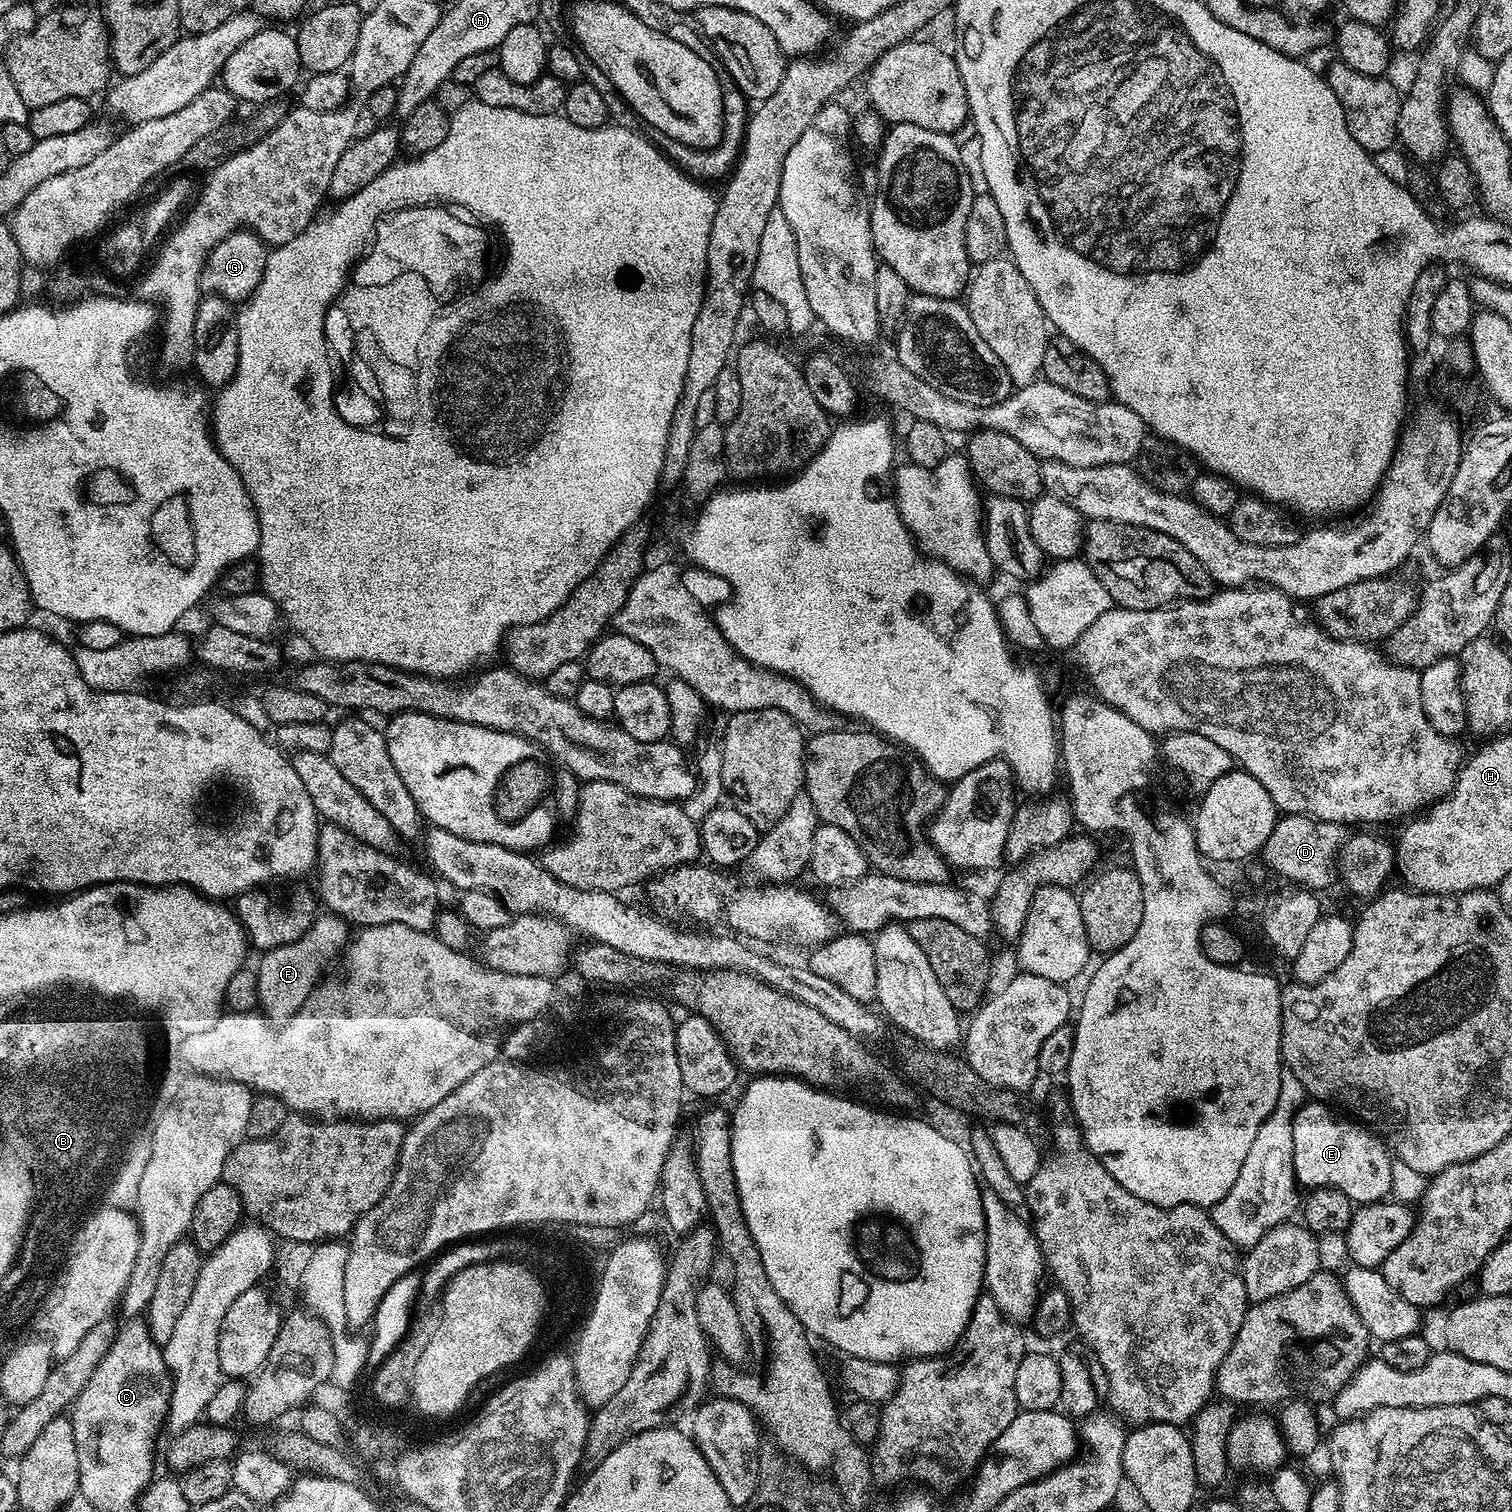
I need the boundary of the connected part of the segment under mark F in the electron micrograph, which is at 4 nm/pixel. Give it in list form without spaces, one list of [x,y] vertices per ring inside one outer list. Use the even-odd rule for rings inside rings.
[[[331,914],[317,915],[316,921],[298,938],[286,946],[263,953],[259,958],[260,968],[255,969],[258,982],[259,1007],[269,1021],[283,1022],[295,1014],[308,1001],[312,991],[321,983],[320,971],[335,958],[338,952],[343,953],[350,940],[350,925],[340,916]]]

